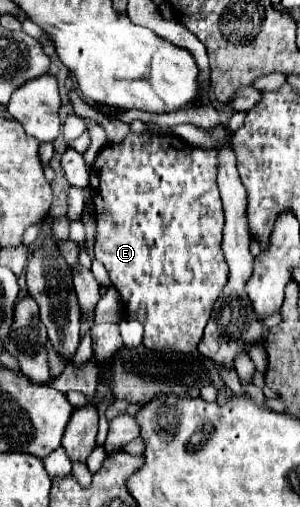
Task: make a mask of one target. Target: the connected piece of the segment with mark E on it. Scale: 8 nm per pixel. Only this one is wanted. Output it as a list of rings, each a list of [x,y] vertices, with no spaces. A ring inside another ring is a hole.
[[[149,131],[145,135],[129,135],[123,143],[119,145],[105,145],[95,163],[91,165],[91,191],[93,191],[93,205],[95,205],[95,223],[97,223],[97,237],[95,237],[95,259],[99,263],[105,265],[113,287],[117,289],[123,307],[127,311],[127,319],[139,321],[145,327],[145,335],[143,335],[143,345],[147,349],[155,349],[155,351],[163,351],[163,349],[171,349],[175,353],[183,353],[183,355],[191,355],[197,353],[197,345],[201,341],[203,329],[211,317],[211,309],[215,299],[219,297],[223,285],[227,283],[229,271],[227,271],[227,263],[223,257],[223,249],[221,249],[221,241],[223,241],[223,205],[219,199],[219,189],[217,189],[217,169],[219,169],[219,155],[215,149],[199,149],[189,145],[187,141],[183,141],[179,135],[175,133],[155,133]]]

